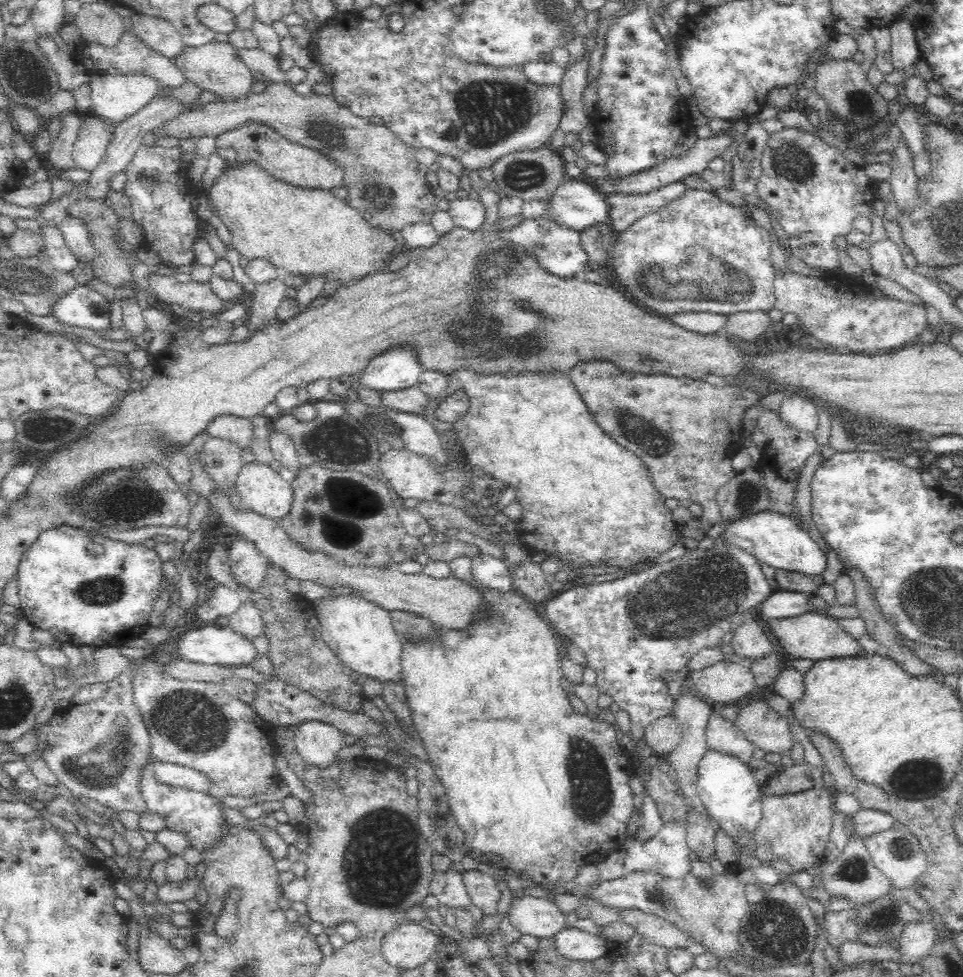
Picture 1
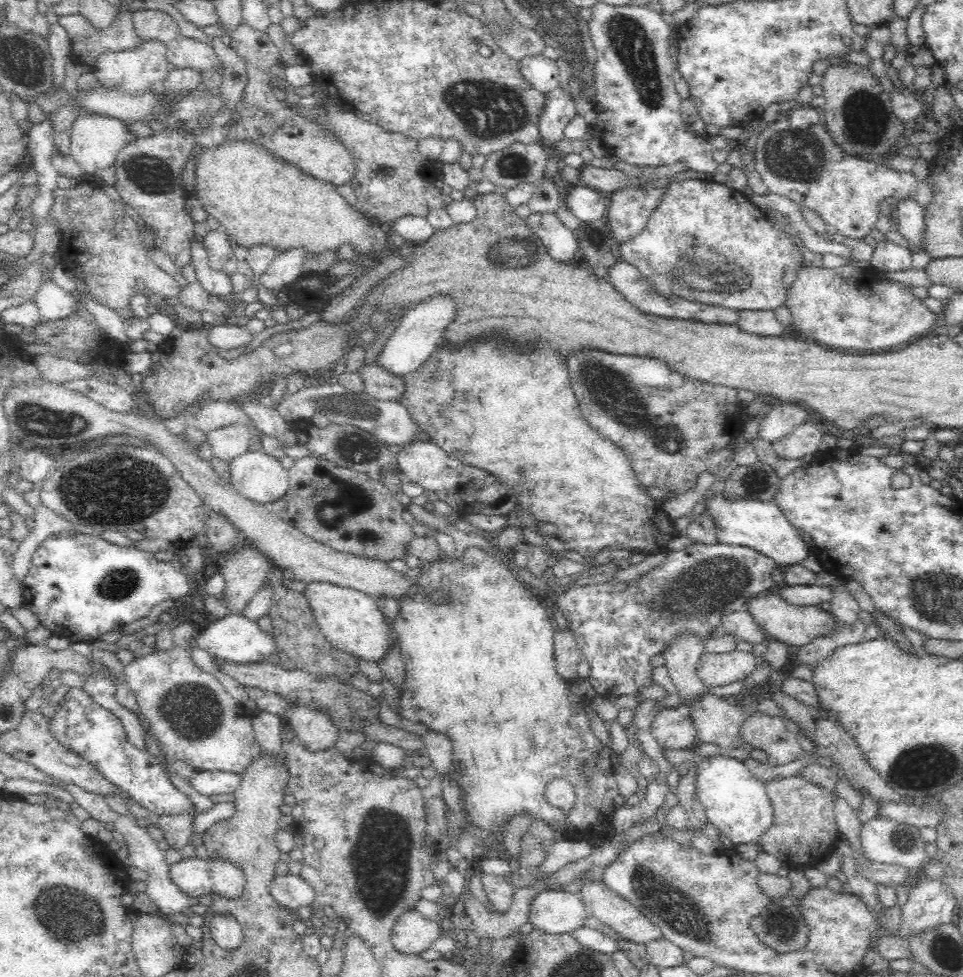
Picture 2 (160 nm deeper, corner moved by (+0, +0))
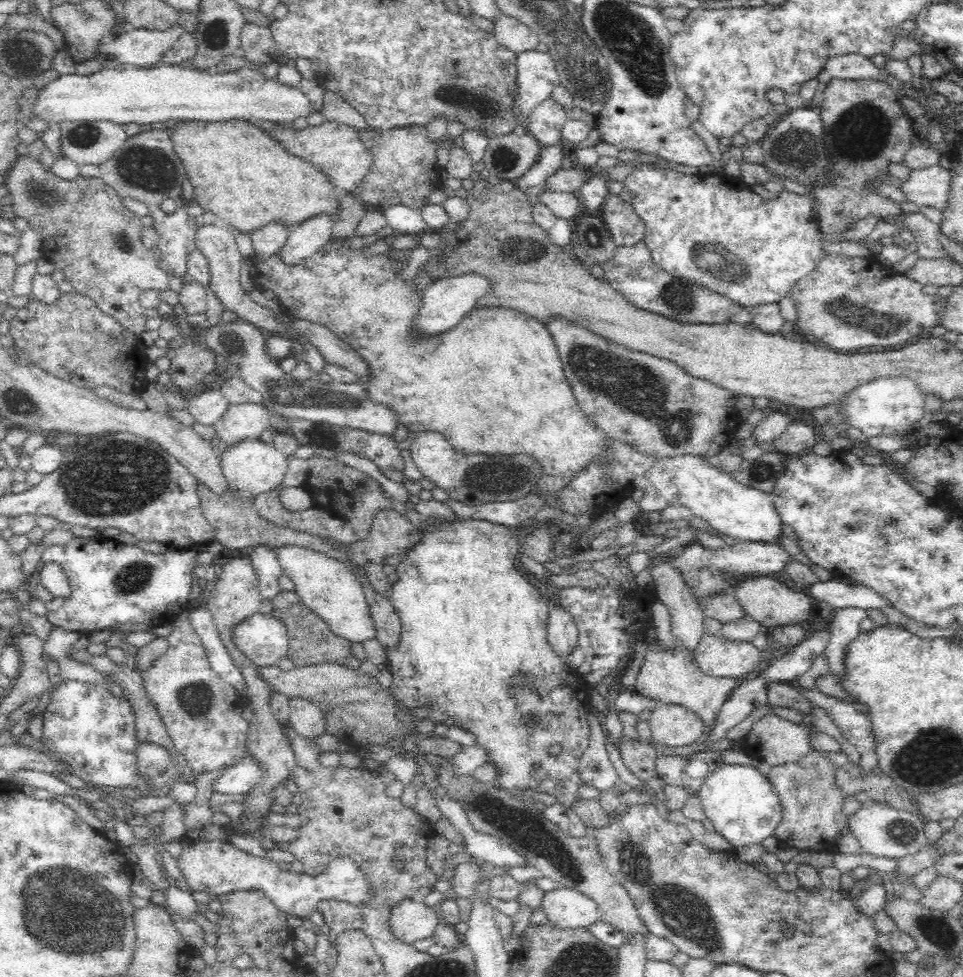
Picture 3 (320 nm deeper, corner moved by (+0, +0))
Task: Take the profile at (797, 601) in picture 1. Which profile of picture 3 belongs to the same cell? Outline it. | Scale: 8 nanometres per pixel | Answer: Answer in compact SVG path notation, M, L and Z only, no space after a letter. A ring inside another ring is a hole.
M831 578L826 582L816 581L807 588L815 602L826 602L835 609L846 608L847 606L855 606L868 610L871 608L881 609L887 606L887 602L883 598L879 598L873 590L862 586L861 584L852 585L844 582L836 581Z

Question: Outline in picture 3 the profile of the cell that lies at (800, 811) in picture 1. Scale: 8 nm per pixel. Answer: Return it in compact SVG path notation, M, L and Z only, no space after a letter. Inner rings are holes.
M813 749L799 762L771 768L770 773L765 778L772 785L772 790L780 800L783 815L782 821L772 834L778 841L779 849L796 848L796 850L818 853L833 853L836 851L835 845L842 837L842 829L846 828L847 824L846 816L843 814L846 797L834 787L834 770L836 770L836 767L832 763L828 763L820 752Z

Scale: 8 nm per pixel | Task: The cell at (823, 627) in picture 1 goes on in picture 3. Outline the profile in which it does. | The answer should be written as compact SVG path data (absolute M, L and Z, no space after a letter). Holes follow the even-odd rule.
M760 576L760 578L744 580L740 582L740 586L736 586L735 597L747 617L754 619L765 631L778 626L792 626L792 624L809 625L814 616L816 602L813 598L807 593L796 591L778 576Z

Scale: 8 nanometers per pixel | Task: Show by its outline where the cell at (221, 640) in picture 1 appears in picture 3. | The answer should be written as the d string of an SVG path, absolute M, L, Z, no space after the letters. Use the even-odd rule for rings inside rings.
M258 612L238 621L229 632L229 640L258 668L278 665L287 656L286 629L271 613Z

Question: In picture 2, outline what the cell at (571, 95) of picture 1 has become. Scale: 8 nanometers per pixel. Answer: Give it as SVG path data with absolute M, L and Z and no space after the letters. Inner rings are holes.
M558 86L546 95L548 100L538 127L540 127L542 143L546 147L554 147L565 138L564 129L569 120L577 115L577 111L569 88Z

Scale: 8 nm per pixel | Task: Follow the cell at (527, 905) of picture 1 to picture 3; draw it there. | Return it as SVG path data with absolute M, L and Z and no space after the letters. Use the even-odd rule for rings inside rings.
M563 888L544 894L542 912L550 924L560 930L585 928L599 920L594 902L580 892Z

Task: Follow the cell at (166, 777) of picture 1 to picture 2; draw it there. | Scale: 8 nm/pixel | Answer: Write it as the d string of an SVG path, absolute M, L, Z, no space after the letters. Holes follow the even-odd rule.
M194 771L194 774L188 778L188 785L198 795L206 797L235 793L240 782L240 775L222 771Z

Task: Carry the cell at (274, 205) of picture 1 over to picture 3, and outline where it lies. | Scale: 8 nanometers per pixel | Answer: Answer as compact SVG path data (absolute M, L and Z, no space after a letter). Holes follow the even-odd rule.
M246 120L230 122L176 122L169 129L174 141L174 149L187 172L187 178L193 186L193 202L204 211L216 214L220 224L231 230L252 234L266 224L277 224L284 228L300 226L316 216L327 216L338 223L342 218L340 203L332 181L312 164L286 152L258 126Z

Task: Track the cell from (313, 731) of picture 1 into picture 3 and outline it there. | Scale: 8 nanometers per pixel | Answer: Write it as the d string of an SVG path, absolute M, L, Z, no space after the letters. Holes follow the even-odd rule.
M289 699L289 717L286 725L292 727L302 738L318 738L326 734L324 713L308 700Z

